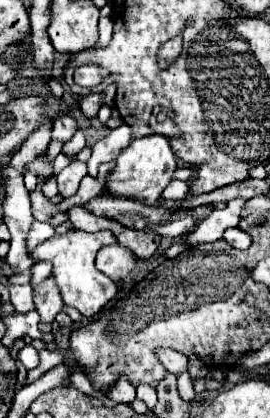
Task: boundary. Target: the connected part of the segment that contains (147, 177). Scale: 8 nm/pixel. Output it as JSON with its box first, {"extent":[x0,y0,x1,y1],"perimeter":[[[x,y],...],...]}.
{"extent":[105,135,177,205],"perimeter":[[[149,135],[143,139],[131,141],[131,145],[121,151],[121,155],[115,161],[113,171],[107,175],[105,191],[111,197],[125,197],[125,199],[137,199],[145,205],[157,205],[163,189],[173,179],[177,167],[177,157],[173,155],[167,137],[163,135]]]}

